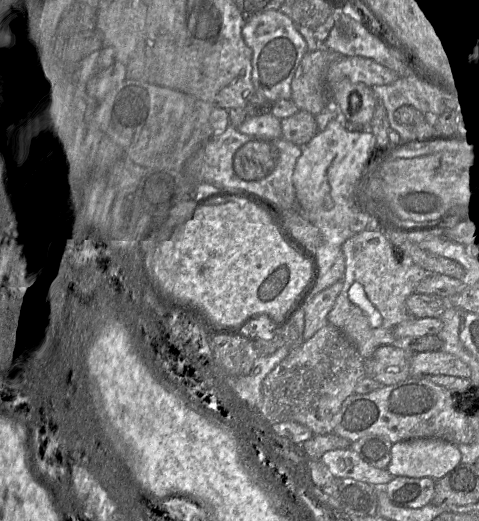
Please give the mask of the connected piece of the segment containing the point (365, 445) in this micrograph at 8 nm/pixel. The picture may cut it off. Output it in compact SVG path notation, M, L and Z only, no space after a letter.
M365 435L352 442L350 449L355 451L368 464L376 468L387 469L391 460L393 444L388 437Z

